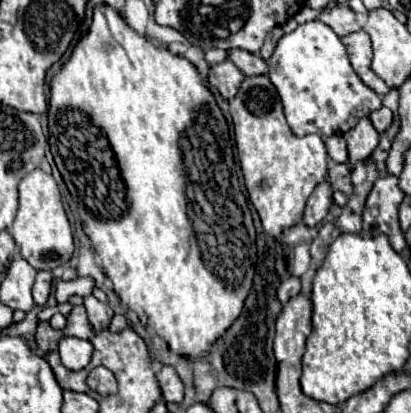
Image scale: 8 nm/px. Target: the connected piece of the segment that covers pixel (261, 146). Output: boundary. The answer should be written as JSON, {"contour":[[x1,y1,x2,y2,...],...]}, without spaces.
{"contour":[[266,75,246,77,230,101,236,147,249,201,258,211,264,231,278,237,284,227,302,219,306,201,314,187,326,179,326,147,320,135,296,137,288,127,276,87]]}

